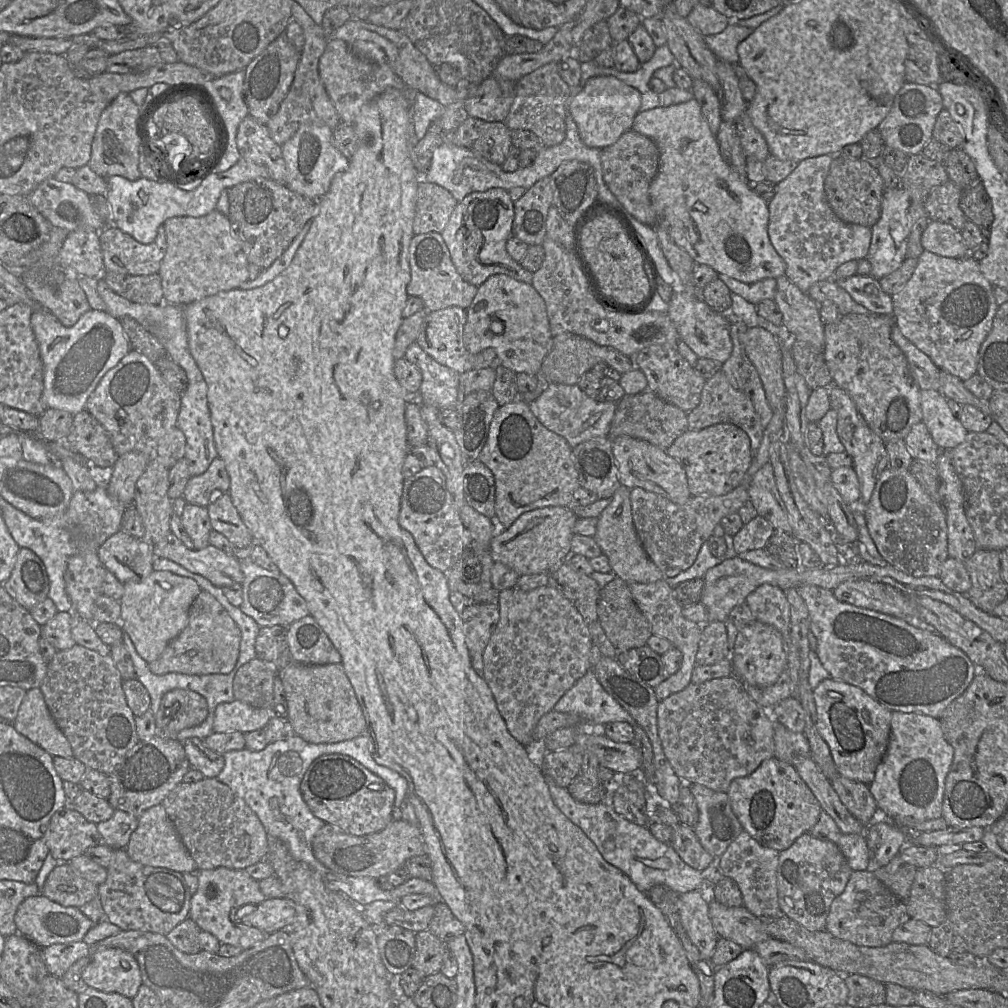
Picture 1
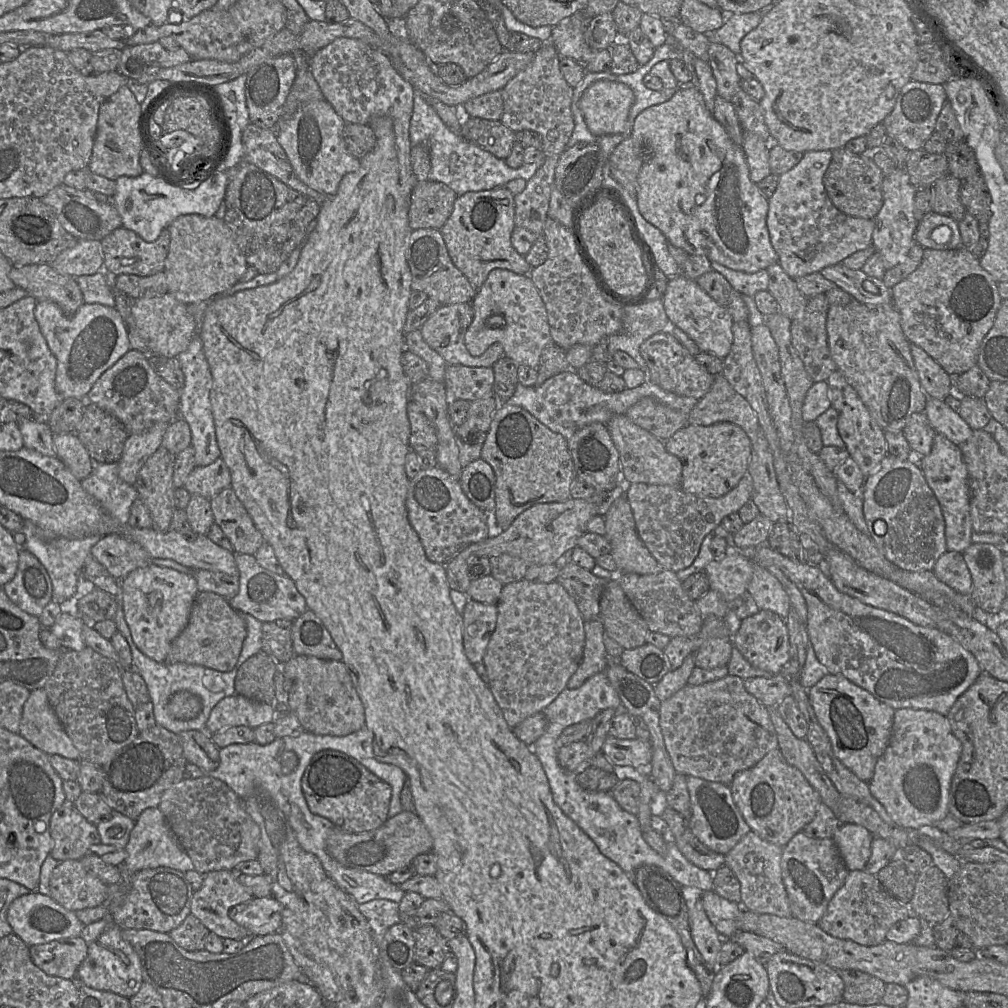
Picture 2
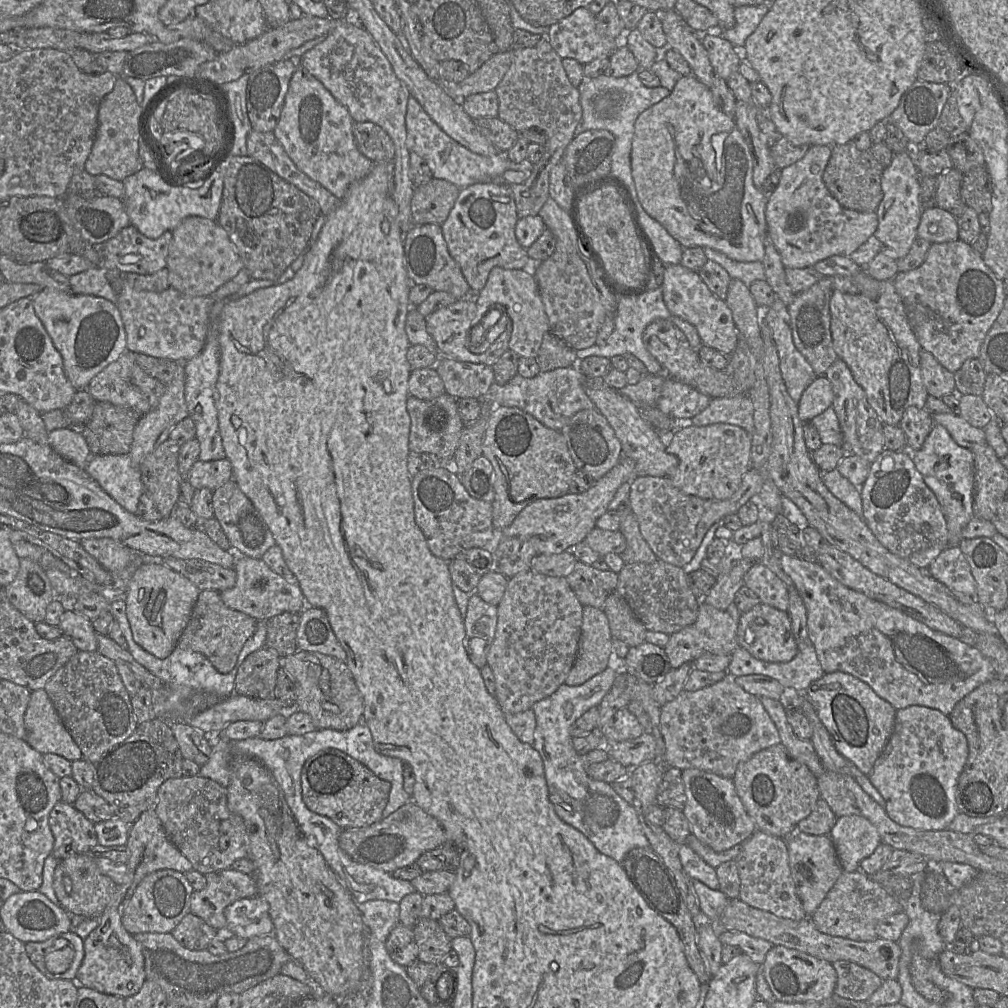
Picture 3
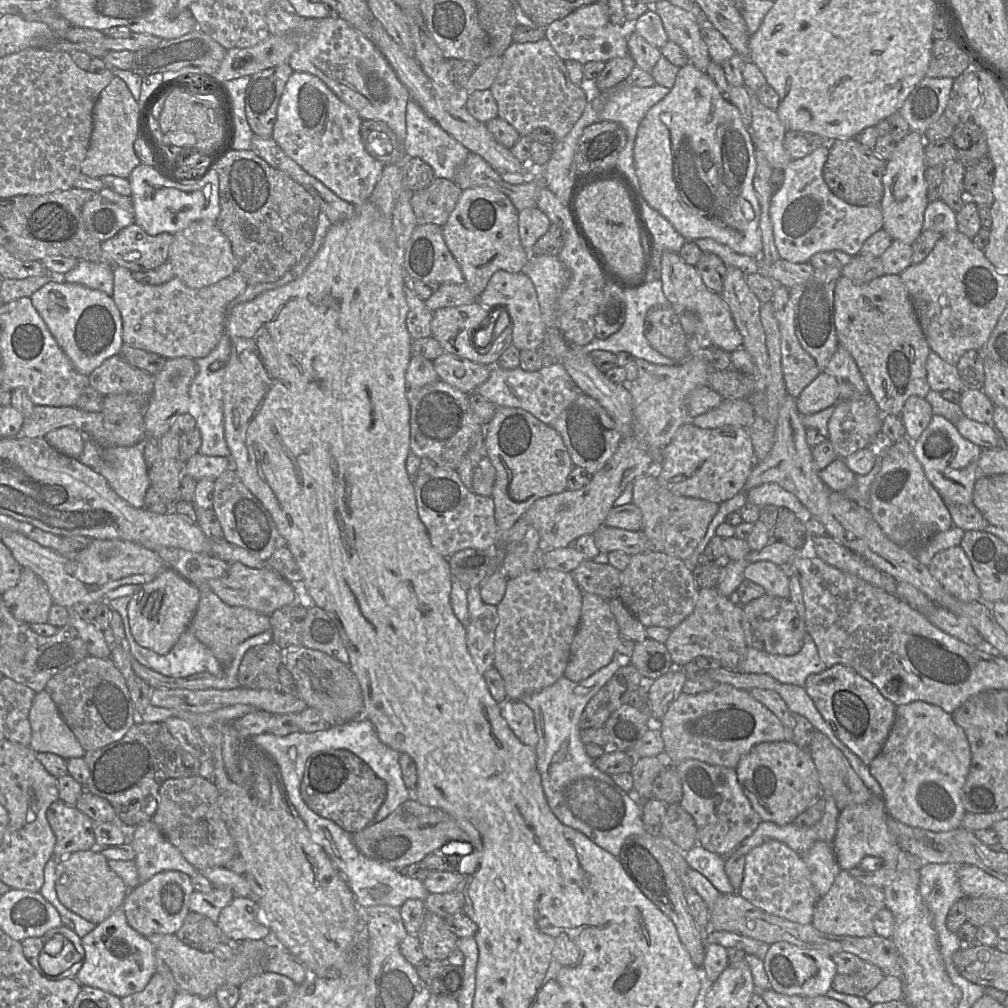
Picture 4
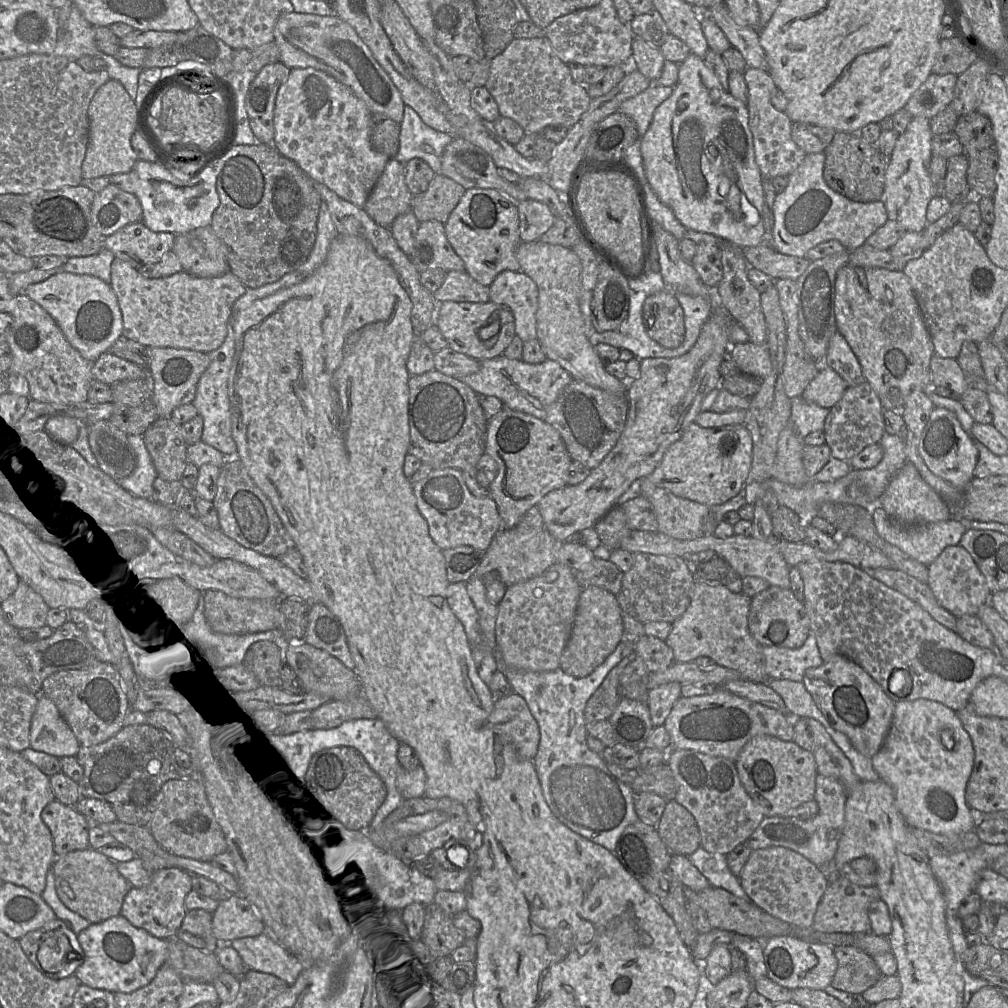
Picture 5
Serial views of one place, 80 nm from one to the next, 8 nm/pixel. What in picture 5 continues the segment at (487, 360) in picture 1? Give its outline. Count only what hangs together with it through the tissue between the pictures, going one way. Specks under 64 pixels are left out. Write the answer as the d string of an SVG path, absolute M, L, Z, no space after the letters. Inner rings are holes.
M444 301L438 304L435 324L446 339L448 346L454 351L463 353L478 361L495 358L503 354L514 336L516 336L514 321L508 321L500 326L497 340L492 347L485 347L478 336L478 330L488 323L488 318L495 310L502 307L505 306L499 306L491 301L486 303Z

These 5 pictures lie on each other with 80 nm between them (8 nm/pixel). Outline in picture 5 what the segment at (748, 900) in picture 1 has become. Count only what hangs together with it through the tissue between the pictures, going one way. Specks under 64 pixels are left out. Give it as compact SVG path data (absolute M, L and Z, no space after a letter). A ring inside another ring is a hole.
M782 846L753 850L739 877L751 901L770 915L797 927L811 928L829 880L822 869L798 852Z

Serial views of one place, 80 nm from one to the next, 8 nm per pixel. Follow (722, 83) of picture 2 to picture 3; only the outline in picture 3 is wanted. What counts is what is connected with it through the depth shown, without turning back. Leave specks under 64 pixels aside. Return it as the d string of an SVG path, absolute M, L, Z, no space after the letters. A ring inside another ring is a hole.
M701 34L700 40L708 52L715 75L727 80L736 71L743 60L741 51L722 36Z

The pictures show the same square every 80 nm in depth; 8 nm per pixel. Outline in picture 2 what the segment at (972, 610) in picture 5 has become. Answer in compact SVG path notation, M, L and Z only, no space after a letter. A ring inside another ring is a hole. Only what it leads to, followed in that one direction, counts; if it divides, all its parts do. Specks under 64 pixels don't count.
M946 551L936 561L932 571L940 581L956 592L970 596L973 583L962 553Z

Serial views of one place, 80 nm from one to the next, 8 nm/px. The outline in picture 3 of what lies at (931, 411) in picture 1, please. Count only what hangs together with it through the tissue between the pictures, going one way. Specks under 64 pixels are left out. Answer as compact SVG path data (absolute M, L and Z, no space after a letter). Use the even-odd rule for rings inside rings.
M935 413L932 420L945 427L952 439L962 447L970 449L976 444L987 443L983 429L970 425L957 413Z

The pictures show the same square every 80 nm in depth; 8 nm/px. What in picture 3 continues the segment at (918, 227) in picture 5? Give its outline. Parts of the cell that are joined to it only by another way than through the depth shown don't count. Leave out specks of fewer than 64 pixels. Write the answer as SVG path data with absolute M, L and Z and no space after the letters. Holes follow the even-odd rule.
M913 149L895 153L891 164L884 168L881 177L883 198L876 210L878 227L874 236L882 242L890 257L904 258L917 236L917 229L922 215L920 202L920 174L914 163Z

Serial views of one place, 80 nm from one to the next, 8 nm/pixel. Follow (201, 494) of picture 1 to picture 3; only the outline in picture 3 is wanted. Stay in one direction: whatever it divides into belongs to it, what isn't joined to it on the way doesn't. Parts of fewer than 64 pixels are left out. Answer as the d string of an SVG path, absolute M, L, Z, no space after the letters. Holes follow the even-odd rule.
M228 458L213 461L197 460L185 478L194 489L208 488L214 491L233 478L233 469Z

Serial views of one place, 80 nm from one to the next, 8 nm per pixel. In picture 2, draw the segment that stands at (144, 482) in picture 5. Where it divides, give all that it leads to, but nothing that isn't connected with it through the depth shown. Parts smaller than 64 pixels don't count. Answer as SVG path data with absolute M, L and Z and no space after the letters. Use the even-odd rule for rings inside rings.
M118 462L95 463L91 474L81 484L111 520L128 524L130 508L138 492L134 485L120 479L118 469Z

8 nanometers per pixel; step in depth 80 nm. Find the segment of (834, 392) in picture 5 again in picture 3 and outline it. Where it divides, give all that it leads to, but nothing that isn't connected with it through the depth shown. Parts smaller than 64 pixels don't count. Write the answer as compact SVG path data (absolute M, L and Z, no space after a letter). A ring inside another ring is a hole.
M825 375L817 376L803 391L797 403L798 417L803 423L809 423L814 417L832 406L832 385Z

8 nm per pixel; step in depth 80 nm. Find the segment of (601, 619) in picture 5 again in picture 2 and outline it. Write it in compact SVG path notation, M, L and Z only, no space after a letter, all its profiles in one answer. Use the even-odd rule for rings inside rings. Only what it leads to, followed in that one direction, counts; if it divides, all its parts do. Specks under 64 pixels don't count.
M600 618L585 621L585 646L579 667L567 682L567 688L581 686L587 679L605 671L609 659L605 645L605 629Z

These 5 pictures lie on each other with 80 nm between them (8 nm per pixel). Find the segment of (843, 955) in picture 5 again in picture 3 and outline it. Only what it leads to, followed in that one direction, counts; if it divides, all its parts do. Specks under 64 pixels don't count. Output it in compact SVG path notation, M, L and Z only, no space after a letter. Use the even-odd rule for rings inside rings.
M839 960L832 964L837 973L834 994L840 997L865 1002L883 983L874 972L855 963Z

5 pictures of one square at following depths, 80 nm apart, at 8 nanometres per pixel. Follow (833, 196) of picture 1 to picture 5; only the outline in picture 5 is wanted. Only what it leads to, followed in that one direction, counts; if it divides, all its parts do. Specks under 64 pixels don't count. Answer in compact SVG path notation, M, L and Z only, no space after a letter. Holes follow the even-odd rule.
M836 132L824 153L823 178L831 189L860 203L882 199L888 157L884 157L875 145L863 140L859 133Z

